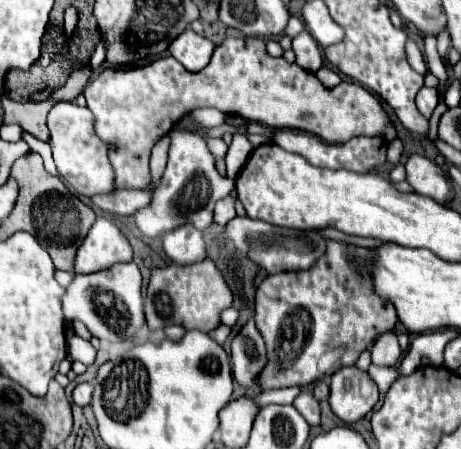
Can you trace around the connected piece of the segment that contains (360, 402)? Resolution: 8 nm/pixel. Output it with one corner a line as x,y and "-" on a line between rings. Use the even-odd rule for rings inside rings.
342,367
330,377
328,403
332,411
348,425
360,421
378,401
378,387
366,371

